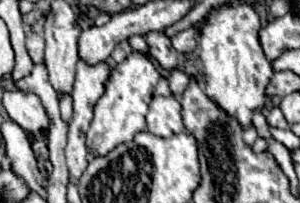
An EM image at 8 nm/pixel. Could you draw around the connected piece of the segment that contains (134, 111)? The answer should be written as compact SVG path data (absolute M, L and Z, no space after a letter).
M132 51L122 63L110 69L110 77L104 89L104 95L94 107L94 119L86 133L86 147L98 155L106 155L116 145L130 141L136 133L146 129L146 111L154 89L160 81L160 73L148 55Z

